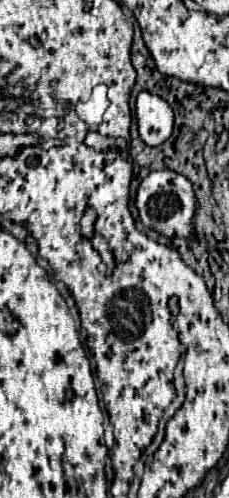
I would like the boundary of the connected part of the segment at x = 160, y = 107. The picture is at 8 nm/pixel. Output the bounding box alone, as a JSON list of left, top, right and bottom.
[135,92,173,146]

